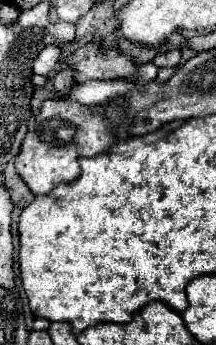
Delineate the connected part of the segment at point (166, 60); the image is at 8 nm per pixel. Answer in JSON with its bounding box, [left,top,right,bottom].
[154,50,180,68]

